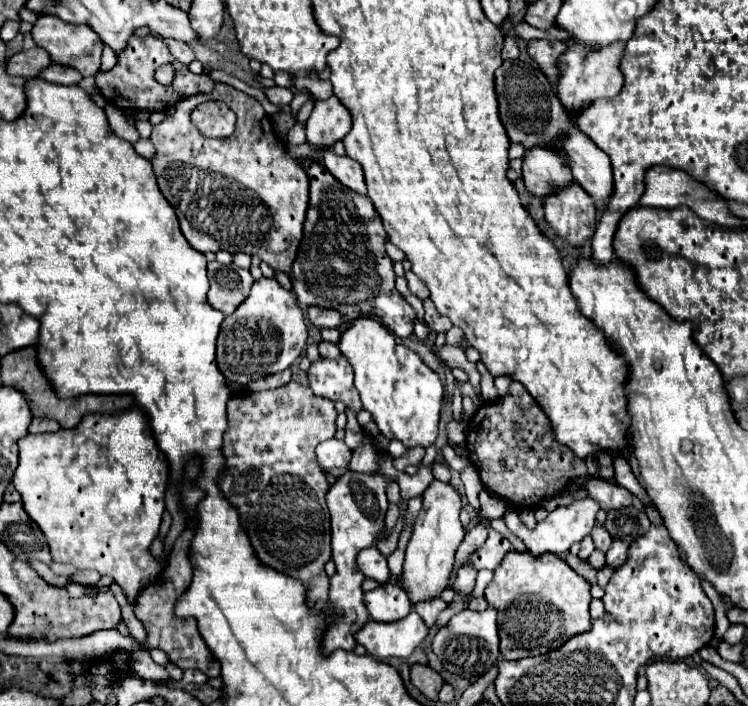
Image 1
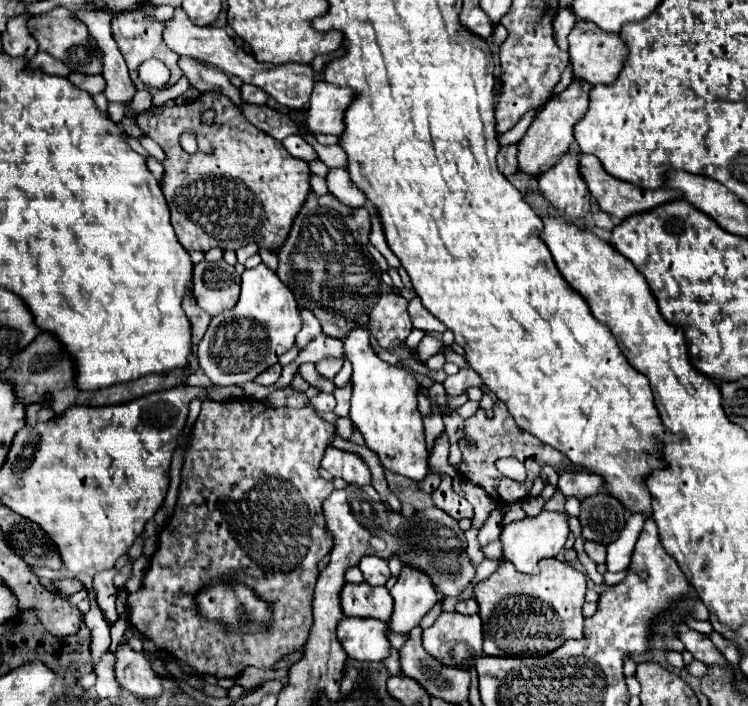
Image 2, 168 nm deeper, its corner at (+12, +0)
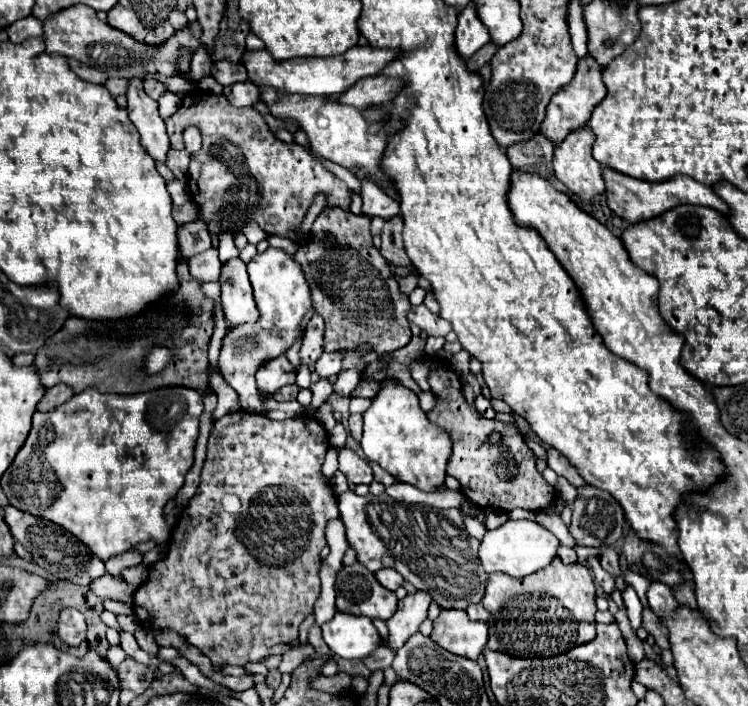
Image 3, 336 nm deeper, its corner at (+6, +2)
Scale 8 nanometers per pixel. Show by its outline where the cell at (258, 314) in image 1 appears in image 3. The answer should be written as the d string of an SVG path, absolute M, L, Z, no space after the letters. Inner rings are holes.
M268 248L264 254L256 254L248 264L248 274L254 288L254 300L260 310L260 318L254 324L240 324L228 328L222 340L218 366L224 380L238 392L244 408L260 410L254 374L268 360L286 354L286 350L302 336L300 324L306 312L312 308L312 300L310 300L310 288L304 280L300 266L284 250Z

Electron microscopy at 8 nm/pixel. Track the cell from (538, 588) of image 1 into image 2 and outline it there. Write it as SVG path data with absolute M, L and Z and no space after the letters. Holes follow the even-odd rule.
M548 558L540 560L540 574L528 576L516 572L512 564L500 564L498 572L474 586L484 626L484 654L488 656L544 656L560 648L568 638L582 638L582 606L586 596L586 576L570 564Z

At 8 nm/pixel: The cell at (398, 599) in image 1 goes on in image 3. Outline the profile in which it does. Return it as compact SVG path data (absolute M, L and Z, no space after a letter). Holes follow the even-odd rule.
M354 562L338 572L336 606L340 612L388 620L396 612L396 604L396 594L386 590L362 564Z

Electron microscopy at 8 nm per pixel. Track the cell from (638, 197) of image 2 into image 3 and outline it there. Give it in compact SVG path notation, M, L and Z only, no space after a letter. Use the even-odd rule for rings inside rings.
M602 168L602 178L606 182L610 210L628 222L650 220L650 218L654 218L654 216L658 216L658 214L662 214L678 204L702 204L702 206L710 206L722 214L728 212L728 206L714 194L714 190L710 186L694 182L694 178L686 178L684 174L680 174L672 180L666 180L666 182L646 182L646 180L628 178L628 176L618 174L614 170Z

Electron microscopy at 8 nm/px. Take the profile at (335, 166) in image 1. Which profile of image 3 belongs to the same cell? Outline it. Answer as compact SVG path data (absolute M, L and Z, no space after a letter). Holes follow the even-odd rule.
M360 180L360 196L362 196L362 212L368 214L370 218L380 216L384 220L394 218L400 214L400 206L396 200L386 196L374 182L370 180Z

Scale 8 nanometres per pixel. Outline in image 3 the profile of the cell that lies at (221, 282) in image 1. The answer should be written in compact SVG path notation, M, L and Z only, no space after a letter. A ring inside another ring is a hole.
M240 258L228 260L226 264L222 264L218 280L222 286L220 300L226 314L226 322L230 326L236 326L258 320L258 310L252 298L252 286L248 280L246 264Z

